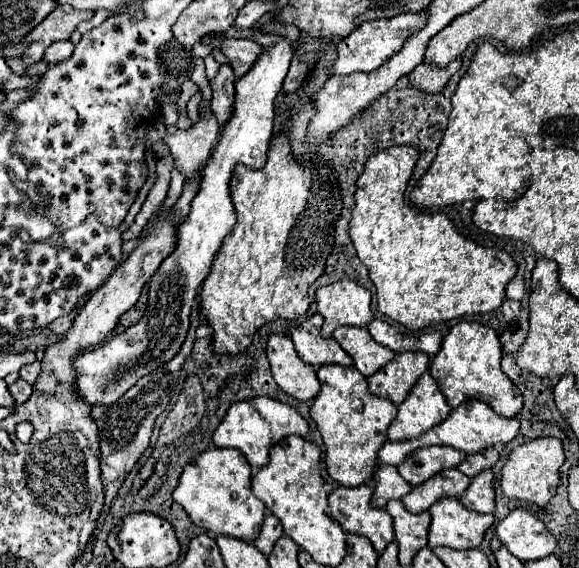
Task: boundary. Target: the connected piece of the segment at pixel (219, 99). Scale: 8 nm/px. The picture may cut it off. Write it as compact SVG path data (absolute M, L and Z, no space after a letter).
M221 64L219 74L209 82L213 90L211 110L219 122L225 122L225 118L229 116L229 106L233 106L233 82L235 74L229 64Z

